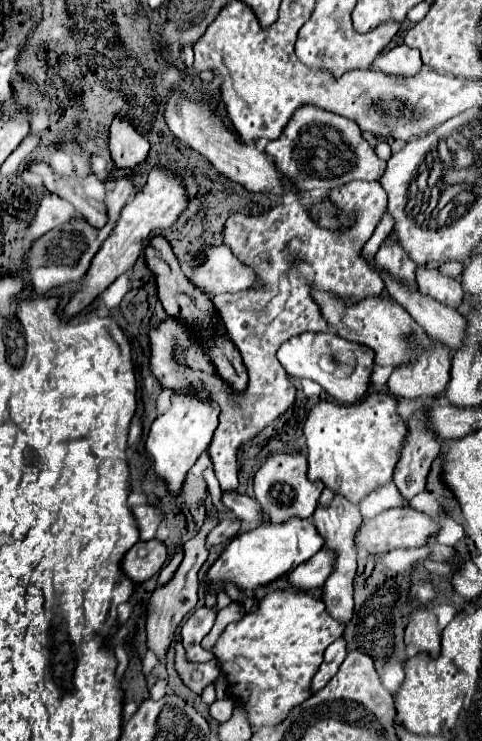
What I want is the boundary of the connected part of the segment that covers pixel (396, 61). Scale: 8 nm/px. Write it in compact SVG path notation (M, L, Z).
M398 45L390 49L388 53L382 53L376 59L376 67L386 75L402 75L402 77L414 77L422 69L420 53L408 45Z

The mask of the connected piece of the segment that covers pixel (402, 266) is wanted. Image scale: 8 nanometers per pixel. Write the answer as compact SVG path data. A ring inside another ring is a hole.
M384 241L382 243L382 247L376 253L374 261L376 261L376 265L384 273L388 273L390 277L394 277L396 281L402 281L402 285L408 285L412 291L418 287L416 285L416 273L414 273L416 265L392 241Z

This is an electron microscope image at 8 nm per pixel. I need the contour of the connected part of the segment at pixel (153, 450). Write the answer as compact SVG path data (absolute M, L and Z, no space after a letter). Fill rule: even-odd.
M190 393L172 395L172 407L152 423L148 439L144 443L144 451L150 455L154 473L158 479L166 483L170 495L176 497L182 493L182 485L188 471L198 461L198 457L208 449L216 427L218 427L218 407L210 401L208 403L200 401Z

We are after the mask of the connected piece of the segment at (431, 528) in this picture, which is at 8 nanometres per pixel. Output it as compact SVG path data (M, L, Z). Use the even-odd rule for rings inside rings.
M394 507L378 513L372 519L362 519L362 525L354 535L354 545L358 549L366 549L370 555L378 555L378 553L388 553L396 547L402 549L422 547L426 543L426 537L430 537L430 533L438 533L438 525L432 521L430 515L420 513L412 507Z

